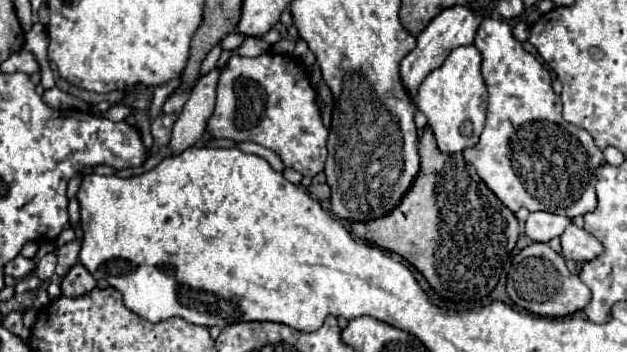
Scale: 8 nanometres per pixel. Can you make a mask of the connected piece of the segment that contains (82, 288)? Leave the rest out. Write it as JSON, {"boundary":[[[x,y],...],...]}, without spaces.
{"boundary":[[[75,263],[61,281],[61,293],[67,297],[81,297],[89,293],[95,285],[97,281],[93,279],[93,275],[89,275],[89,271],[85,271],[81,263]]]}

